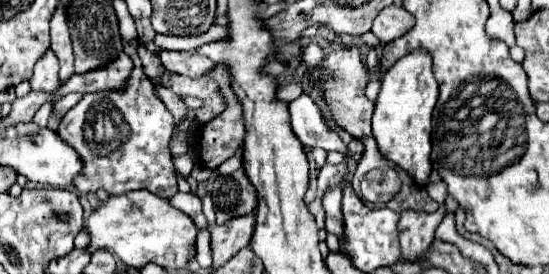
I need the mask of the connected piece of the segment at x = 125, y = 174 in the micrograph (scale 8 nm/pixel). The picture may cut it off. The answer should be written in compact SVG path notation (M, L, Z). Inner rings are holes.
M134 67L126 85L116 91L98 91L98 93L86 93L62 119L58 127L58 135L64 137L70 147L78 151L78 155L84 161L84 171L82 177L76 177L74 187L82 193L96 193L98 189L108 191L108 195L122 195L126 191L134 189L148 189L150 193L158 197L172 197L178 193L178 183L176 183L176 171L172 163L172 155L168 151L168 143L174 131L174 117L168 111L168 107L160 101L156 95L156 87L148 77L144 75L142 67ZM98 101L112 101L114 107L122 113L122 119L130 125L130 137L128 141L112 151L106 157L94 155L84 139L84 123L86 123L86 113L92 103Z

